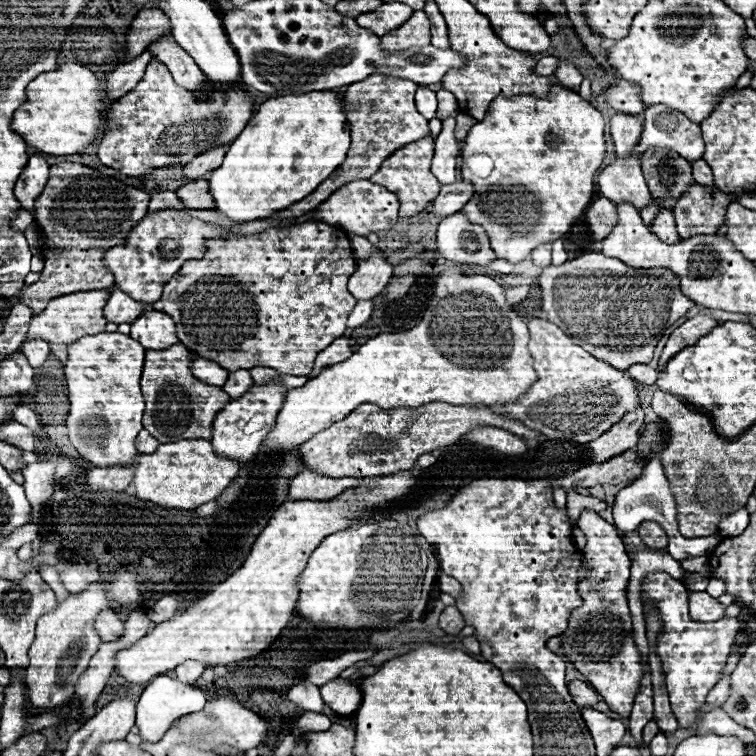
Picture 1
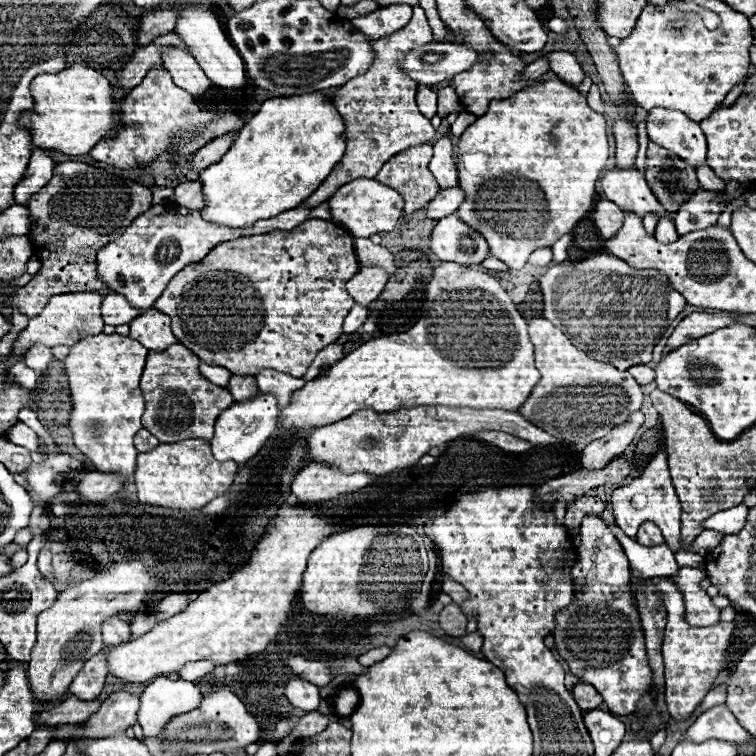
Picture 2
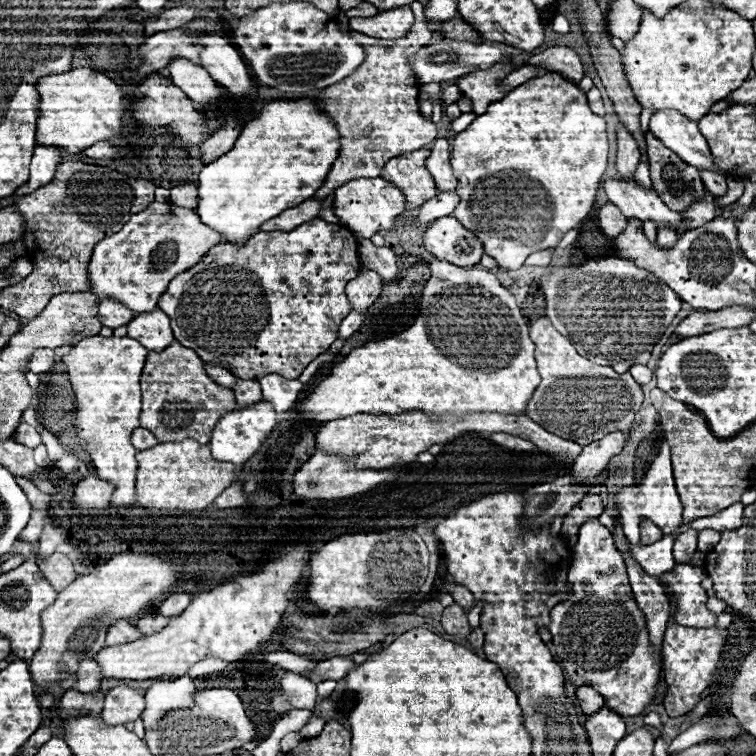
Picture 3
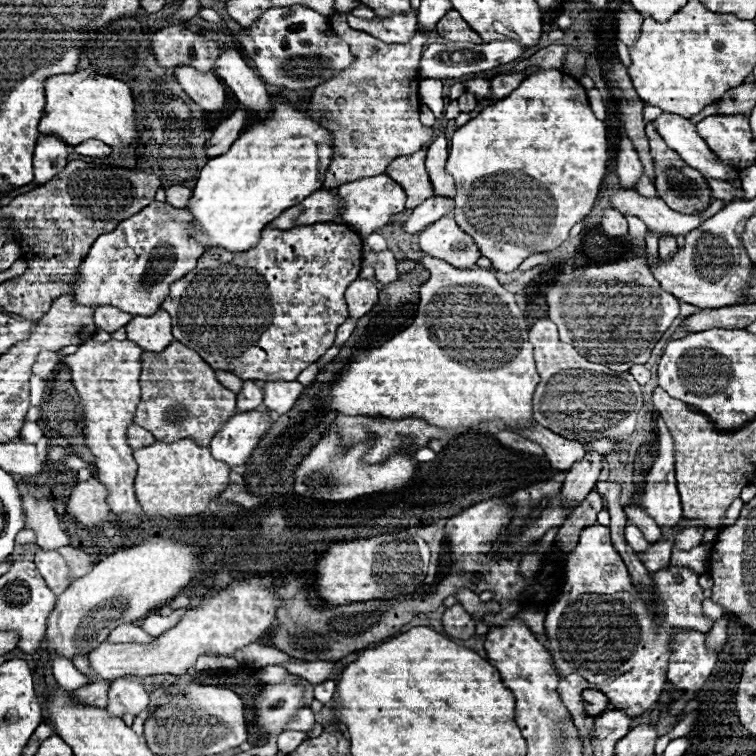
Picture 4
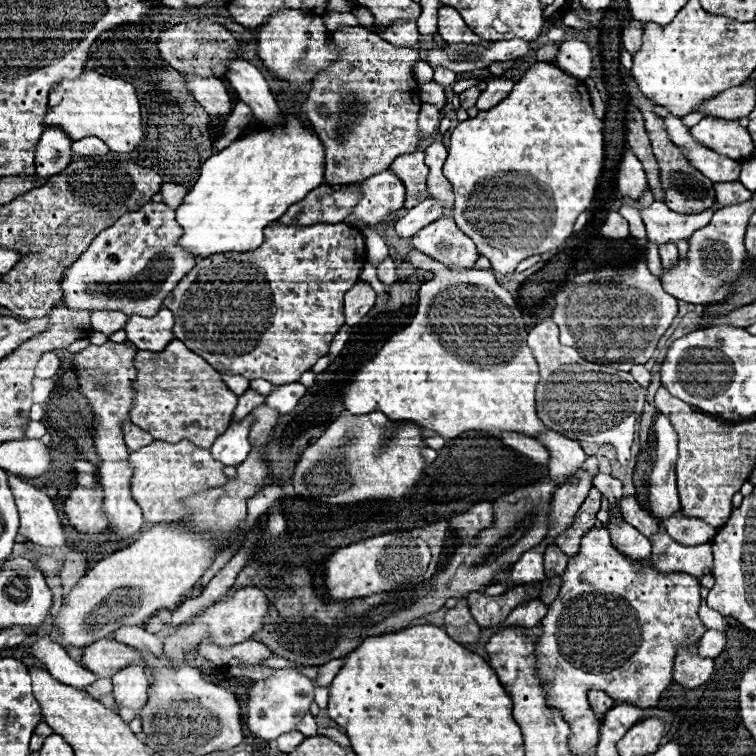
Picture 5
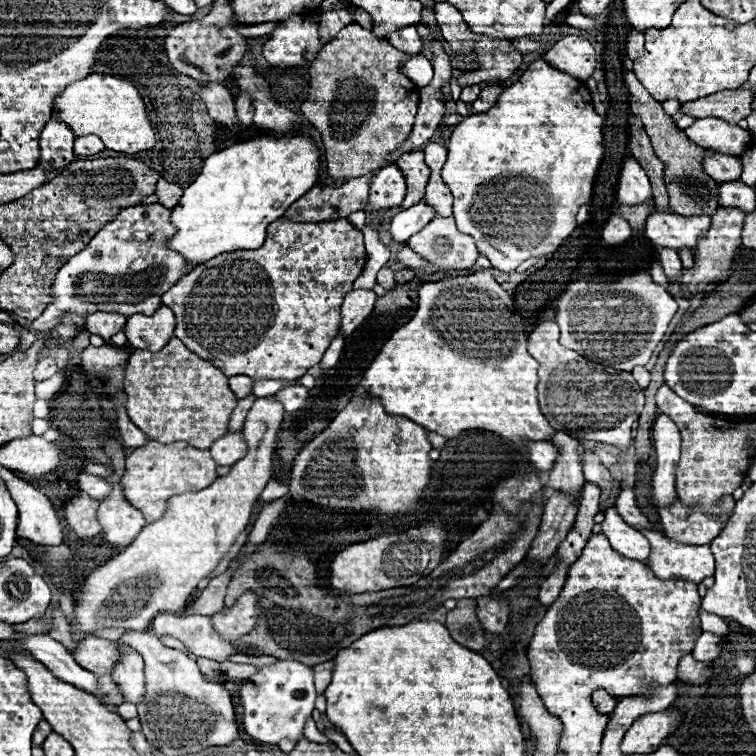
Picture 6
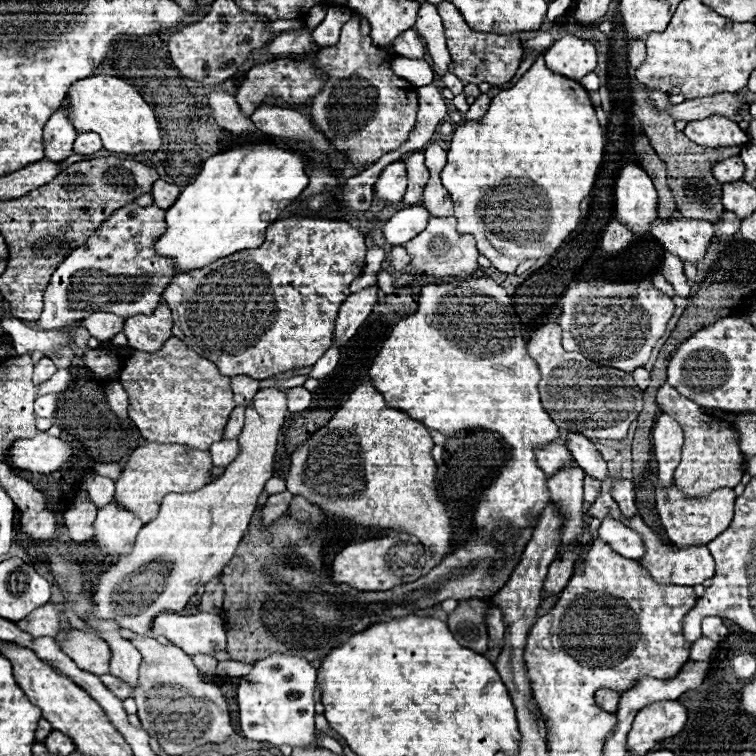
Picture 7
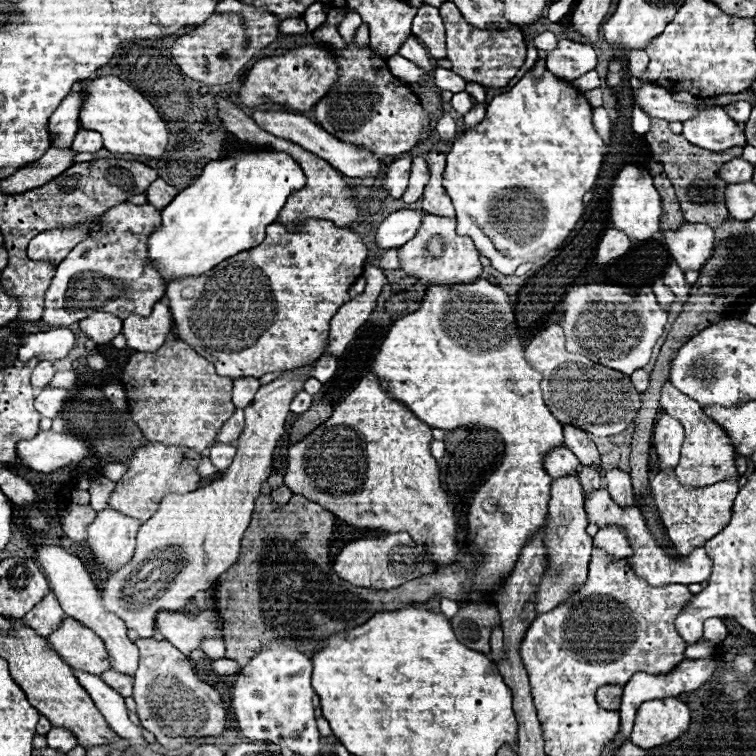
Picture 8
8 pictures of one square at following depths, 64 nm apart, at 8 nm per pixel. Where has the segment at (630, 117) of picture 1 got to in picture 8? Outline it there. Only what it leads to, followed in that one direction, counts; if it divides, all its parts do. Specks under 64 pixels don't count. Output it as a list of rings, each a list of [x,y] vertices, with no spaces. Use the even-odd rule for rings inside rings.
[[[624,166],[612,186],[612,200],[610,200],[610,220],[612,224],[626,232],[632,242],[642,242],[658,234],[660,230],[660,214],[662,214],[662,200],[654,188],[652,176],[646,168],[638,166]]]

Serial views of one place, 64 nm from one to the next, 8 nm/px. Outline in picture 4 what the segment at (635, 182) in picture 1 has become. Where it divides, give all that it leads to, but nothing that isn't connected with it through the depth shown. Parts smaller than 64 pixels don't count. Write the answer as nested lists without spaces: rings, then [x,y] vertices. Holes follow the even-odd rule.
[[[616,188],[616,190],[612,190],[610,200],[612,200],[612,208],[620,210],[622,214],[638,216],[640,220],[644,220],[646,226],[656,236],[664,236],[664,234],[672,234],[672,236],[682,234],[684,236],[684,234],[692,232],[694,228],[698,228],[708,218],[712,218],[716,212],[720,212],[728,204],[728,202],[714,200],[702,216],[684,216],[680,212],[670,210],[658,196],[646,198],[646,196],[638,194],[636,190]]]

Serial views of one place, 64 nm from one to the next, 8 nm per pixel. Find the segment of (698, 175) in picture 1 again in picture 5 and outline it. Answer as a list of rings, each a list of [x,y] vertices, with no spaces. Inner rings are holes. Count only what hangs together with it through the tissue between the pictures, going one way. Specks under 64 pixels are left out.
[[[716,182],[716,202],[720,206],[730,206],[730,204],[740,204],[752,198],[752,192],[748,192],[740,182]]]

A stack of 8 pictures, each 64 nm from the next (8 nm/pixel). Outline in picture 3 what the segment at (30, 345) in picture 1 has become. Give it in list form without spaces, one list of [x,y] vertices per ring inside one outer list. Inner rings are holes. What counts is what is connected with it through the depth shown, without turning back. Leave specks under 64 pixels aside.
[[[40,348],[40,350],[34,350],[34,354],[28,362],[28,368],[36,374],[44,374],[44,372],[50,372],[54,362],[56,362],[54,352],[50,348]]]

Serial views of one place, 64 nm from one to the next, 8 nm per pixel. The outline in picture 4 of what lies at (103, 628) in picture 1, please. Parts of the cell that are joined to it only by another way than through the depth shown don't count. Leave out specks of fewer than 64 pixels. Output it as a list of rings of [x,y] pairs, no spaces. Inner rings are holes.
[[[124,622],[108,634],[108,642],[142,642],[142,644],[148,644],[148,642],[152,642],[152,636],[148,636],[140,626]]]

